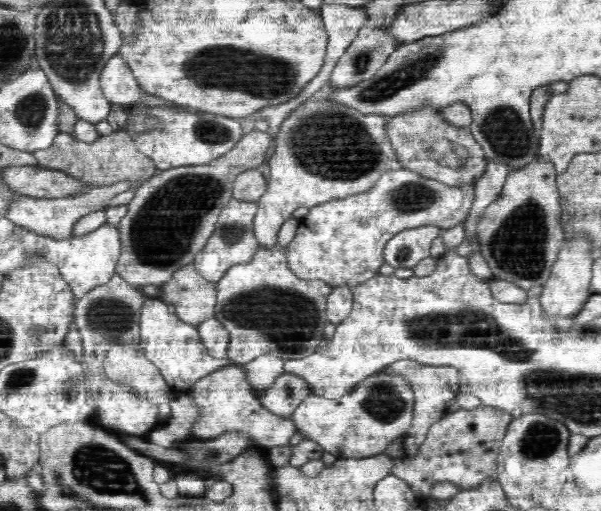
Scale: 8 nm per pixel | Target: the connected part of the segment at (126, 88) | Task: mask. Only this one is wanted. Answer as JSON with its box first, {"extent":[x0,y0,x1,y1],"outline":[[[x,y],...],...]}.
{"extent":[100,53,190,111],"outline":[[[118,53],[113,55],[104,65],[100,75],[100,88],[111,104],[118,103],[125,107],[143,102],[145,106],[168,106],[169,108],[177,108],[178,111],[190,111],[189,108],[177,106],[171,101],[165,101],[161,97],[143,92],[130,67],[126,65]]]}

